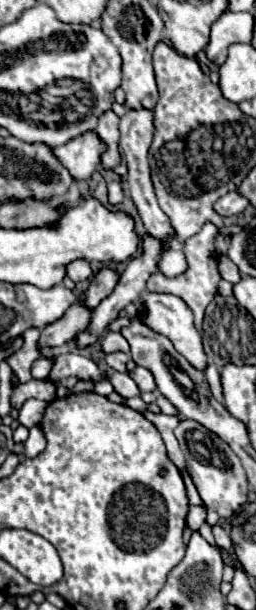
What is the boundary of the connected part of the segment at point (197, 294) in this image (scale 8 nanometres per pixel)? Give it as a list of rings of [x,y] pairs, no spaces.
[[[207,223],[197,235],[193,235],[185,241],[185,257],[187,257],[187,265],[189,265],[189,271],[185,271],[185,275],[179,275],[177,279],[165,279],[161,273],[153,273],[147,281],[147,291],[171,293],[171,295],[181,297],[189,305],[189,309],[193,311],[195,327],[199,331],[201,331],[205,309],[211,303],[211,299],[217,295],[217,283],[221,279],[221,275],[217,271],[217,253],[215,253],[215,247],[213,247],[215,235],[217,235],[217,227],[213,223]]]

